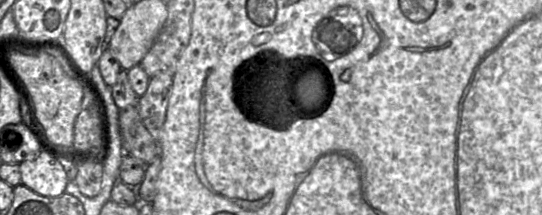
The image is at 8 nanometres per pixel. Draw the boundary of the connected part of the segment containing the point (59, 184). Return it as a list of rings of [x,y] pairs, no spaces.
[[[39,152],[34,158],[20,163],[19,167],[21,183],[37,194],[45,197],[58,197],[65,193],[67,183],[69,182],[67,175],[59,160],[52,156]]]

